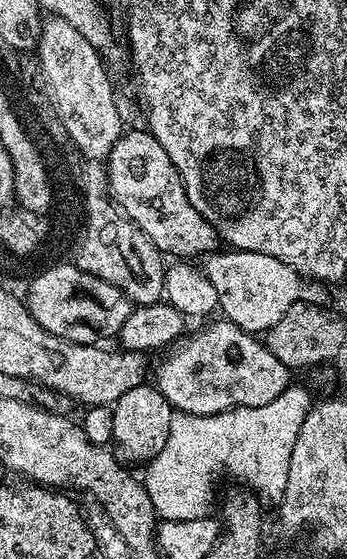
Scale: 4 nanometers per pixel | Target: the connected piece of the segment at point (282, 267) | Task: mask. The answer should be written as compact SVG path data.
M219 249L202 260L201 270L209 277L213 289L217 289L218 310L243 331L265 333L289 313L292 303L324 302L322 282L304 279L285 261L265 253Z

